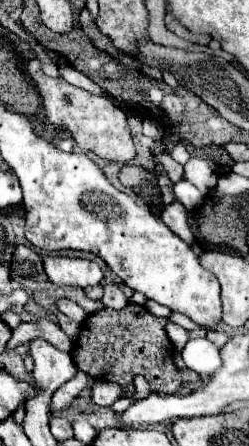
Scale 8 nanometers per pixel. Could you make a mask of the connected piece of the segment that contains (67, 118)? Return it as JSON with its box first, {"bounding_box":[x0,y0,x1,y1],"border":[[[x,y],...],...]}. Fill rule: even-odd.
{"bounding_box":[23,58,135,162],"border":[[[37,58],[25,60],[23,66],[25,66],[27,74],[33,78],[35,86],[41,94],[41,104],[43,104],[47,120],[55,128],[69,130],[75,144],[81,150],[93,152],[99,158],[109,160],[109,162],[127,162],[135,156],[135,144],[133,144],[133,138],[127,130],[125,112],[121,108],[117,108],[107,96],[95,96],[95,94],[85,92],[77,86],[71,86],[63,78],[51,78],[51,76],[43,74]]]}

